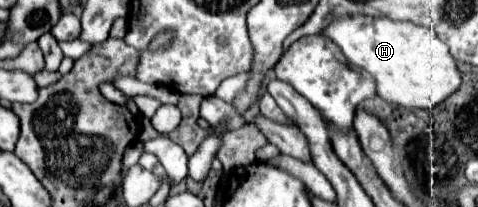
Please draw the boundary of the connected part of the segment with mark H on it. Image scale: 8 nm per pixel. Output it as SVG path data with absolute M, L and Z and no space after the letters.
M347 16L333 20L323 34L343 50L353 66L367 70L375 78L376 92L385 102L431 112L457 92L461 84L455 58L431 28L411 22L393 22L387 18L373 20L367 16Z

